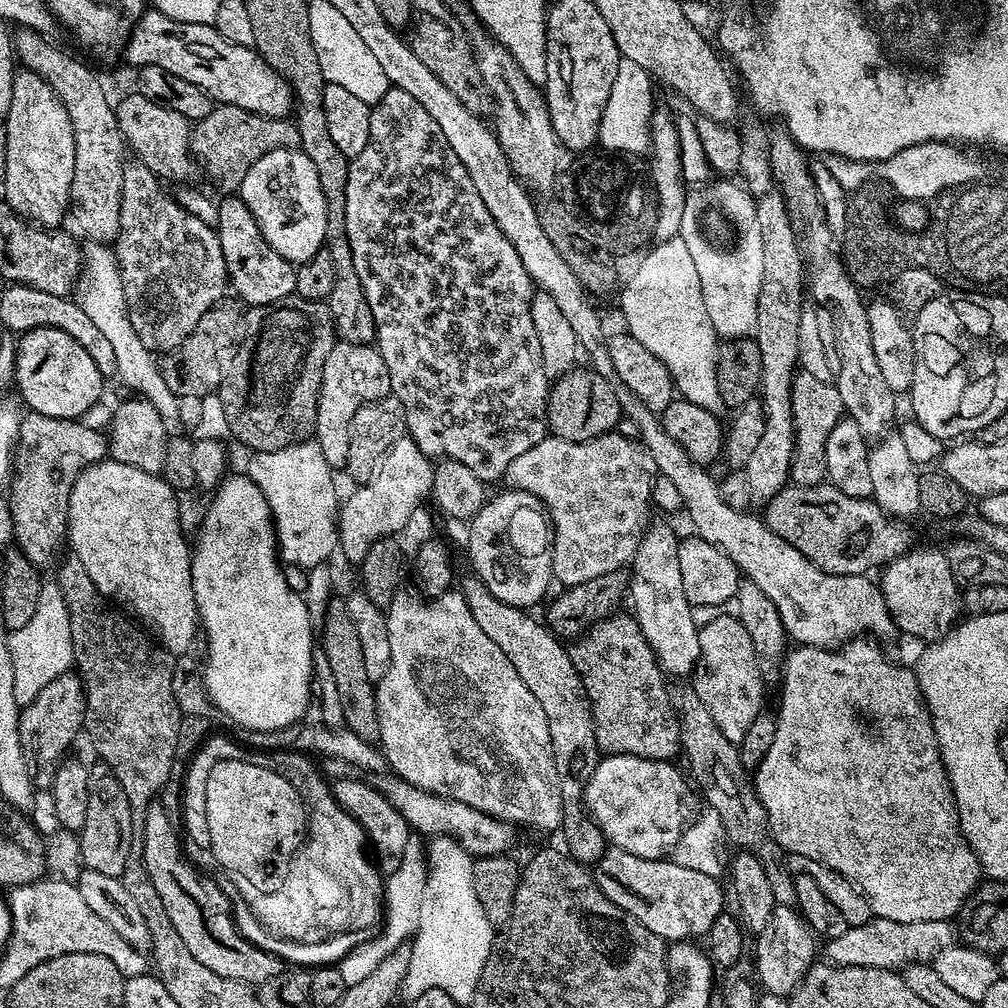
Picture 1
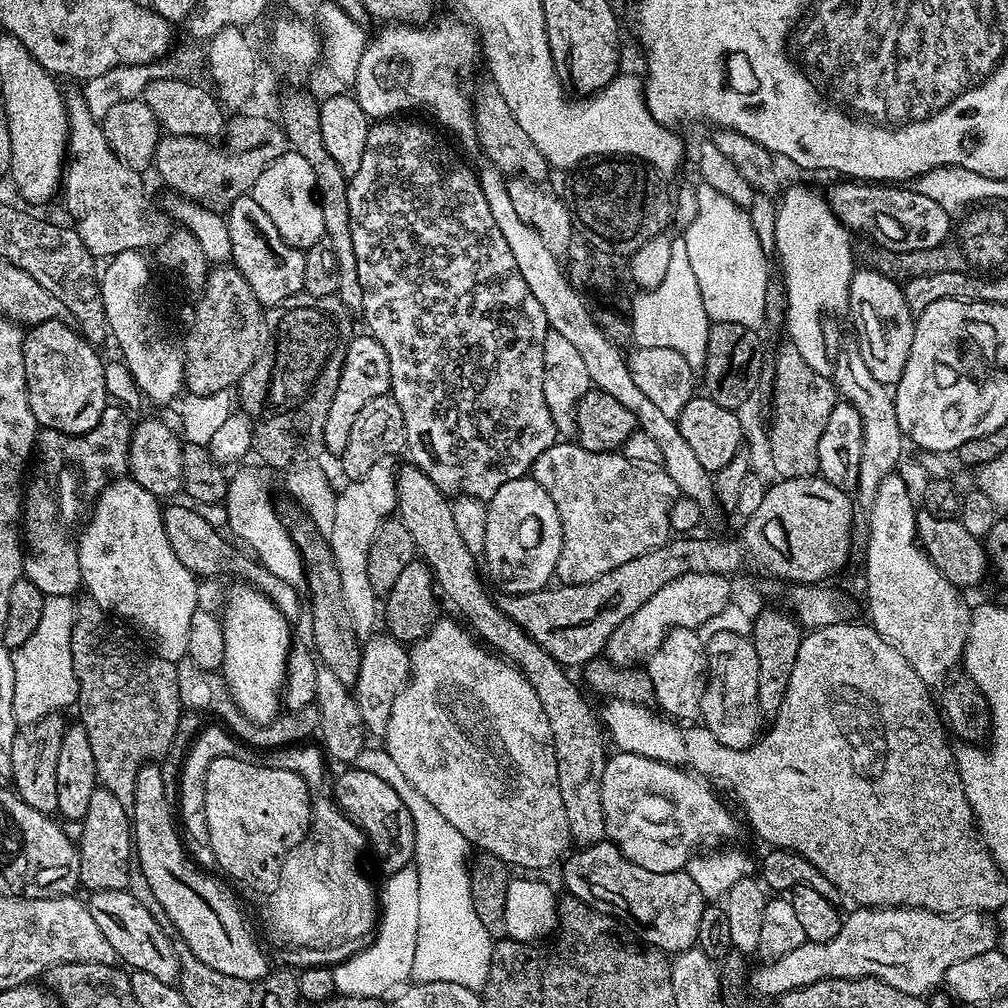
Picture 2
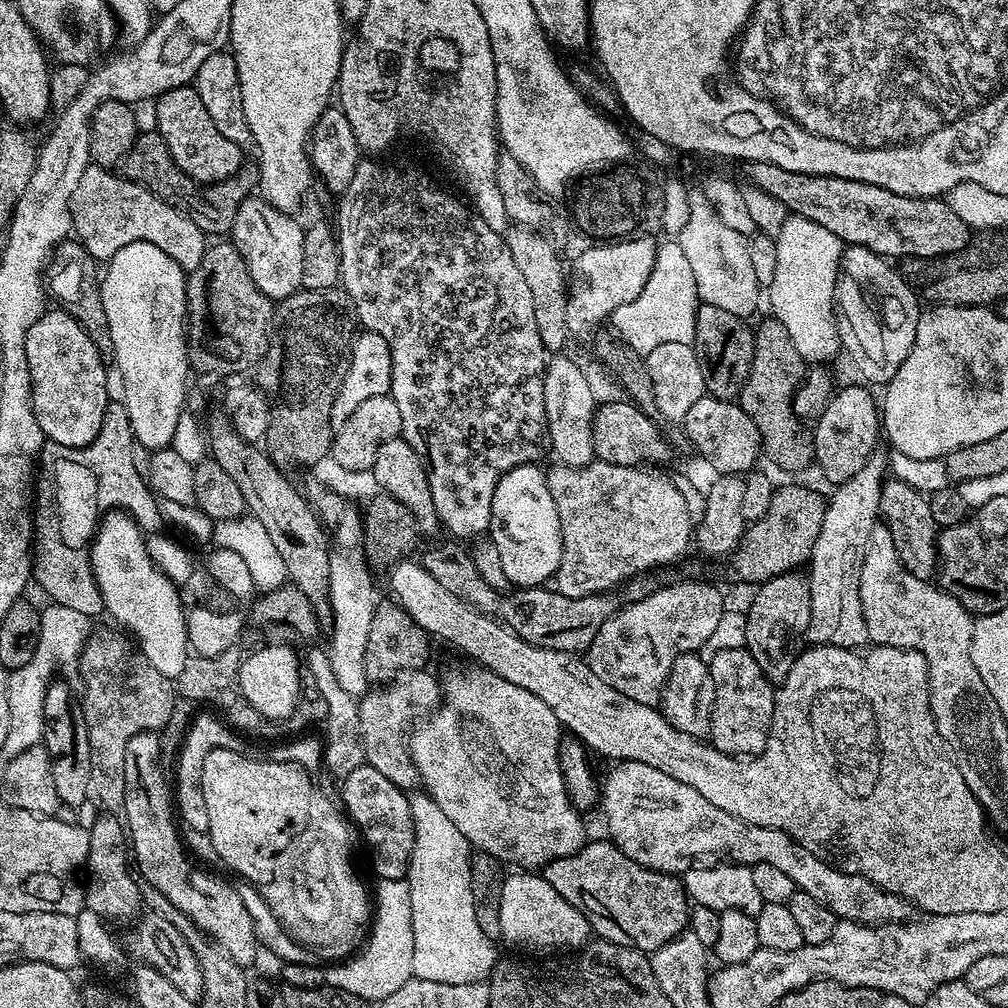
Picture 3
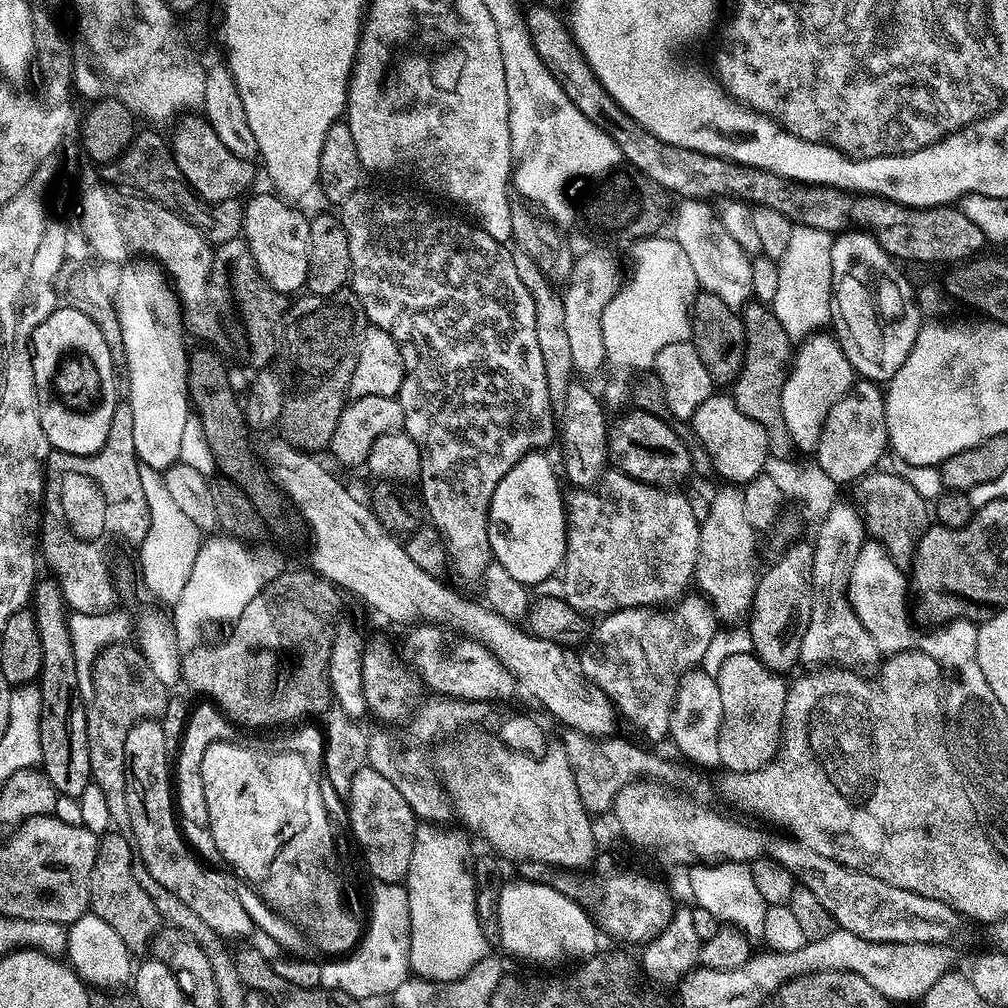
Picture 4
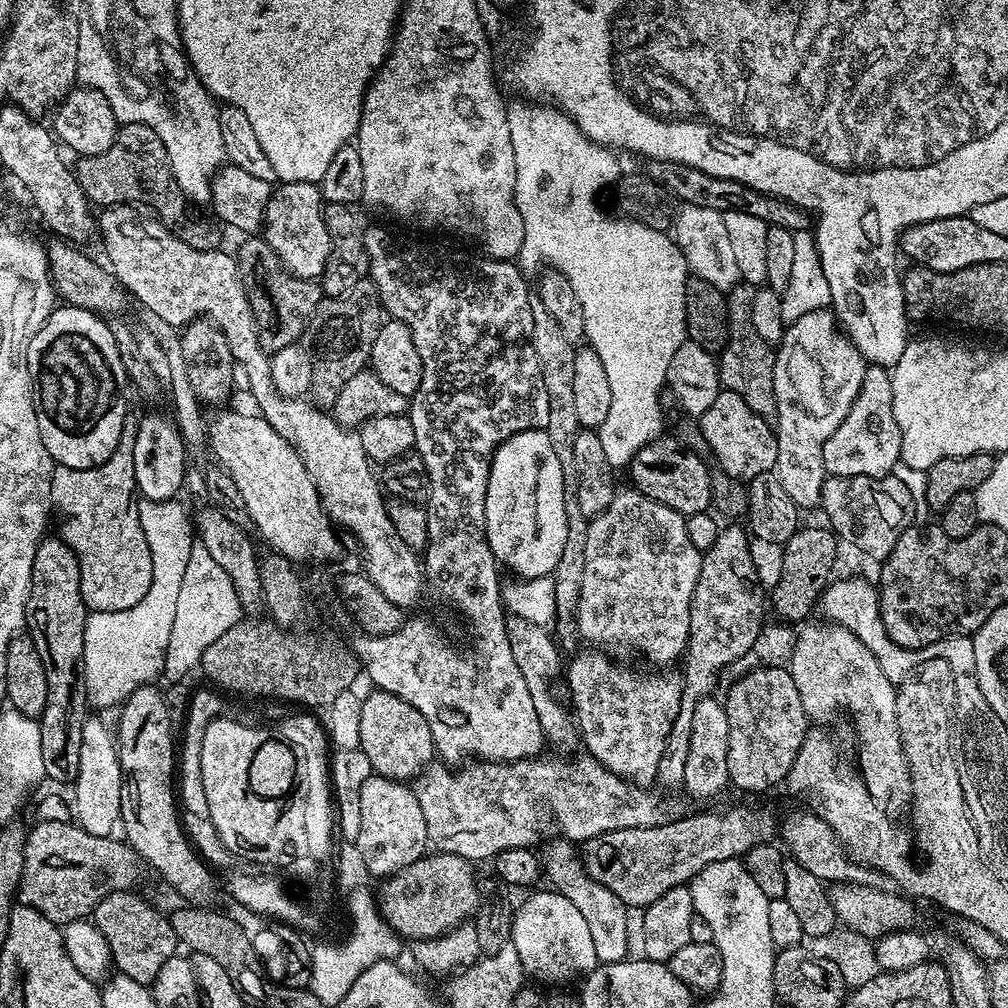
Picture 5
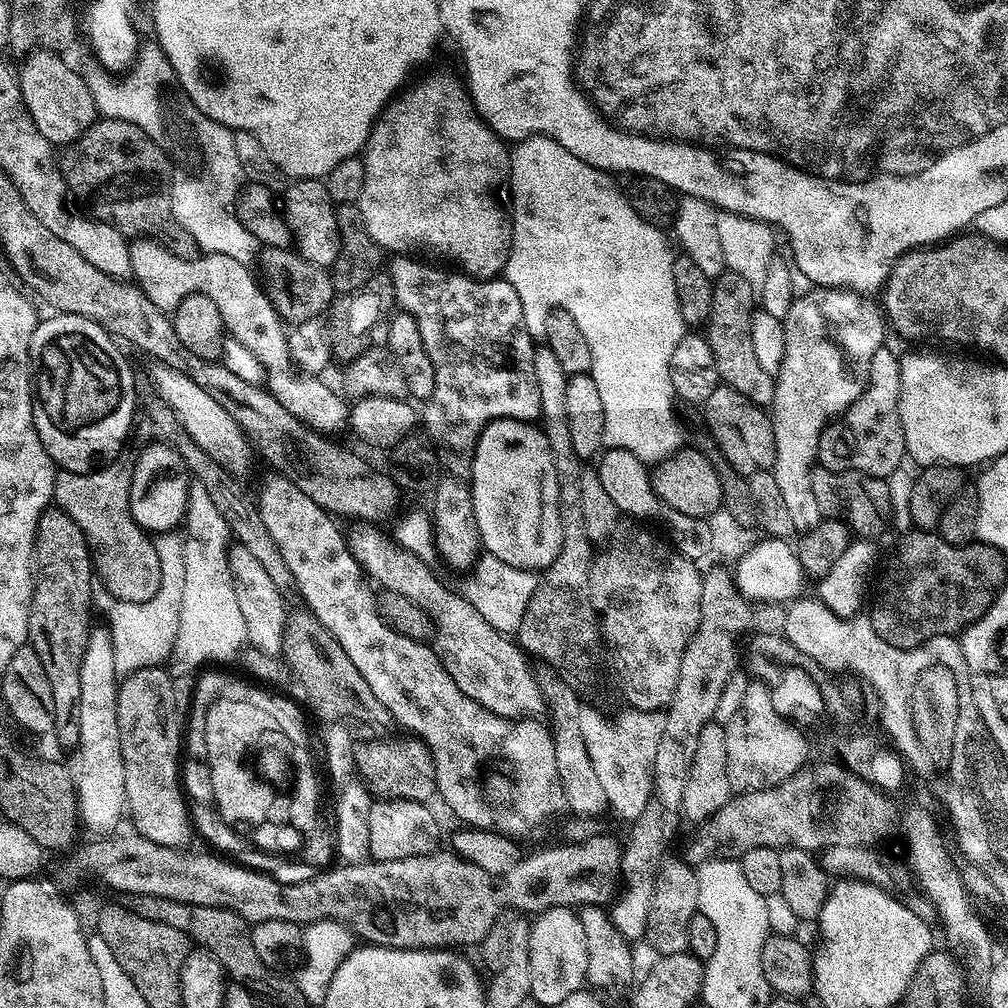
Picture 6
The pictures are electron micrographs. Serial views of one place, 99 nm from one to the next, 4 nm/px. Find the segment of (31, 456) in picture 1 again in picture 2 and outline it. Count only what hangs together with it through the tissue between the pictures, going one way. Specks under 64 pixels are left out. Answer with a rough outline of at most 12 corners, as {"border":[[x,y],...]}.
{"border":[[112,402],[85,436],[39,429],[22,504],[23,579],[81,591],[80,487],[128,472]]}

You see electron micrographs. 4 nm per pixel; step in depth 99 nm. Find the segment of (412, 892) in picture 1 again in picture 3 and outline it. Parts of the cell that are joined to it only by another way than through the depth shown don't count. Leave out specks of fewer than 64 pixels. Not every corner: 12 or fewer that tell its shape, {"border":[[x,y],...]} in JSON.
{"border":[[377,879],[362,950],[324,983],[369,1002],[413,979],[407,879]]}

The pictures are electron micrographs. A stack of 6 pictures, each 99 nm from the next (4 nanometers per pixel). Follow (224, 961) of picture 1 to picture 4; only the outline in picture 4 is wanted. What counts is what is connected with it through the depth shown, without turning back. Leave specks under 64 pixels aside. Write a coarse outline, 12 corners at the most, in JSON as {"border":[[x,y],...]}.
{"border":[[159,719],[126,734],[126,794],[147,879],[217,936],[254,925],[181,835]]}

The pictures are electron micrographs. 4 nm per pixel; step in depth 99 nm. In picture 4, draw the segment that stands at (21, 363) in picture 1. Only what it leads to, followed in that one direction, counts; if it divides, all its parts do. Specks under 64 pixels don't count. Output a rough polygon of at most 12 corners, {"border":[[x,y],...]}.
{"border":[[56,307],[34,330],[38,422],[93,456],[114,422],[102,330]]}

